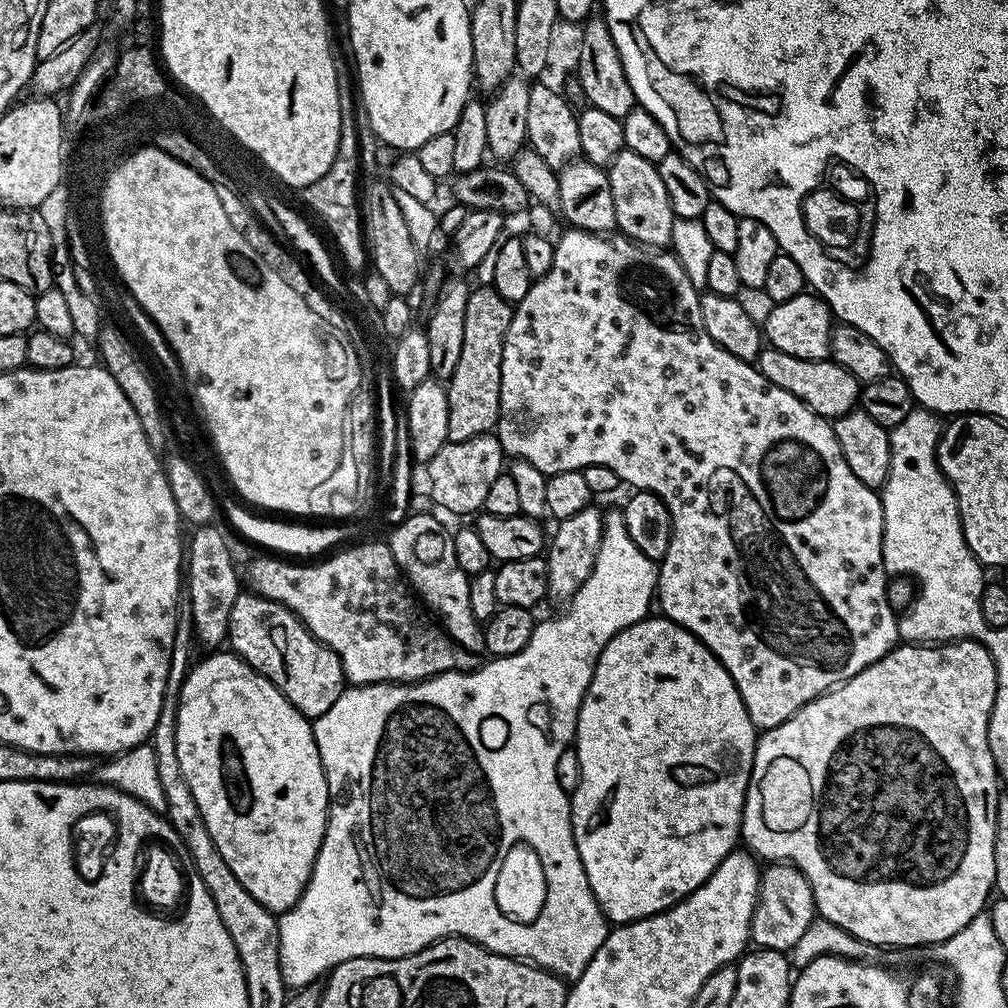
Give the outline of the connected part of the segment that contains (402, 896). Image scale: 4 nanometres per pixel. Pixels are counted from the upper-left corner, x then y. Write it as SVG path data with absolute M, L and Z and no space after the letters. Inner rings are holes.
M619 507L607 509L603 513L604 517L604 538L601 542L601 548L597 552L597 558L594 562L592 573L585 580L585 584L578 589L576 596L572 597L570 603L564 609L564 616L560 616L557 620L541 619L536 625L534 634L530 634L530 642L518 654L513 656L497 656L489 659L483 666L470 672L443 672L441 676L430 676L426 680L421 680L414 684L362 684L359 686L345 687L344 693L338 698L338 702L334 702L334 706L330 706L330 710L326 710L326 714L315 717L312 724L312 733L316 739L318 746L318 754L320 761L324 767L324 777L328 786L328 822L324 830L323 842L320 843L319 853L316 856L315 866L312 867L312 874L308 880L307 888L300 896L299 902L291 908L290 911L279 915L279 970L282 972L282 978L285 987L292 990L309 987L319 981L324 975L327 975L333 968L346 962L350 958L362 958L363 956L373 956L379 960L397 960L403 956L409 956L415 952L421 952L424 948L431 946L435 940L445 940L447 936L464 936L468 940L473 940L474 943L482 945L484 948L496 952L499 956L513 956L516 960L523 960L529 964L534 964L538 968L544 968L554 976L559 976L565 981L573 982L579 978L583 971L586 970L588 963L598 950L598 946L602 946L602 942L608 937L610 931L609 921L605 920L604 912L598 906L598 902L593 898L590 890L590 882L586 882L586 870L582 866L582 858L578 858L578 850L574 842L574 834L572 833L572 806L570 803L569 793L562 790L562 786L558 786L558 778L556 777L556 767L558 766L558 758L570 746L570 741L576 734L576 716L580 713L580 703L584 697L584 691L588 688L588 683L592 677L592 669L596 666L597 658L602 654L605 646L618 635L623 628L629 628L632 624L637 624L642 619L649 615L649 608L654 599L654 593L658 588L658 568L650 558L646 558L646 554L642 554L642 550L638 550L638 546L634 546L634 542L630 542L630 534L626 534L626 522L624 521L624 513ZM508 852L512 856L517 856L520 860L536 860L536 864L540 867L540 876L544 879L544 901L540 904L540 912L532 912L532 884L536 884L540 880L540 876L536 872L532 872L532 868L528 864L509 864ZM496 864L502 864L499 873L492 872L492 868L496 868ZM520 875L520 880L512 880L512 876Z

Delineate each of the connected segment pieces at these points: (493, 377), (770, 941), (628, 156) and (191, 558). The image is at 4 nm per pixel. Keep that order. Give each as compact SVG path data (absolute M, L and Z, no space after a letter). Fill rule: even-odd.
M476 286L471 289L463 323L462 354L453 376L446 381L451 442L466 442L466 438L483 436L495 429L496 419L500 417L504 335L510 330L513 311L513 305L508 304L496 288Z
M772 862L760 873L760 889L752 915L751 943L758 948L769 948L787 953L802 938L806 926L817 919L814 894L806 874L787 862Z
M623 150L613 157L606 171L610 178L610 194L614 194L616 228L641 246L652 250L667 249L671 245L674 222L678 218L672 213L659 167L646 162L646 158L639 154Z
M215 523L197 527L193 531L196 533L193 534L192 541L189 539L186 544L186 594L190 598L192 630L195 639L201 640L208 650L219 649L227 641L230 610L234 610L234 602L242 591L242 580L241 577L240 580L236 577L236 564L232 561L232 548L216 527Z

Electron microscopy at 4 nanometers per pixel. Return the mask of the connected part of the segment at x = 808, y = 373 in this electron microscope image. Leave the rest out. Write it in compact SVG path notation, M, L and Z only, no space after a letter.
M771 346L761 347L758 370L774 386L794 394L808 407L814 415L822 416L834 422L842 414L852 411L860 403L862 381L854 378L850 370L838 366L833 360L811 360L810 358L794 358L794 354L786 354Z

